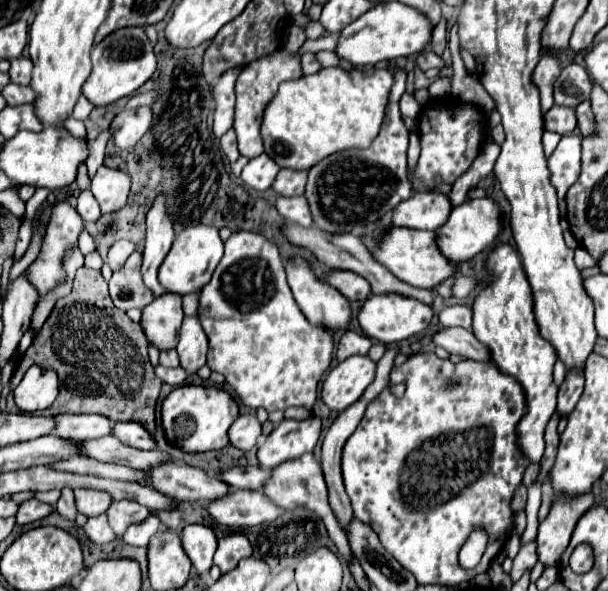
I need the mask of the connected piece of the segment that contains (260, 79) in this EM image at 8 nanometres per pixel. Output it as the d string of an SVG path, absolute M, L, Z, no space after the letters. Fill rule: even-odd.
M280 49L280 51L274 51L270 55L264 55L264 57L260 57L254 63L244 67L244 71L240 73L238 83L236 83L236 117L234 117L238 147L240 147L240 153L244 157L252 159L252 157L264 153L264 143L260 139L260 119L264 115L264 107L276 95L278 85L282 81L298 79L302 75L304 73L302 73L302 65L300 65L300 55L292 53L288 49Z

